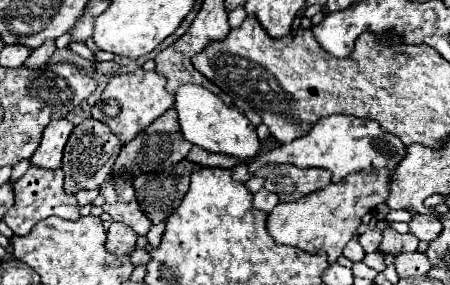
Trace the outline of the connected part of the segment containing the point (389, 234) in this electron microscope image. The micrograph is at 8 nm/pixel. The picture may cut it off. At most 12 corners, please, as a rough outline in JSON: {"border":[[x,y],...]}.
{"border":[[386,228],[378,252],[398,256],[416,252],[414,234]]}

